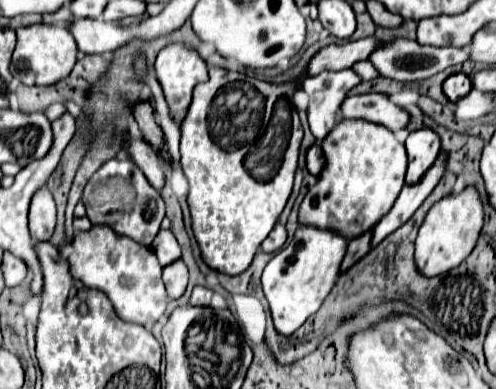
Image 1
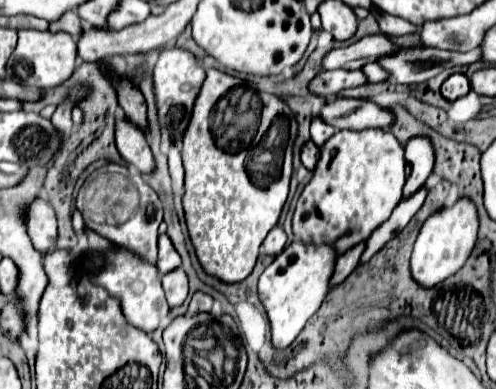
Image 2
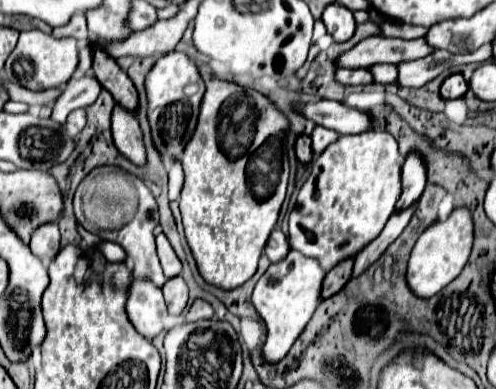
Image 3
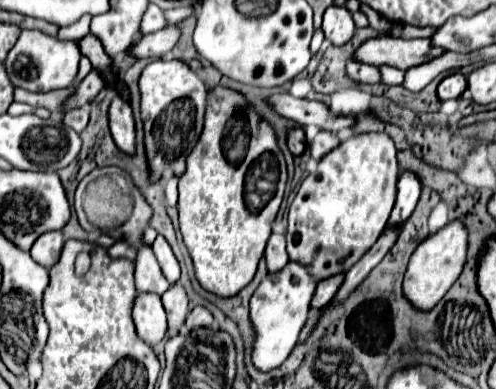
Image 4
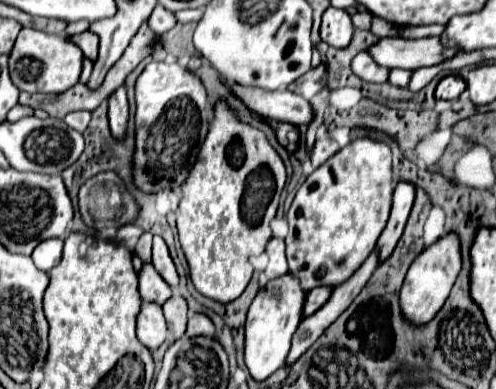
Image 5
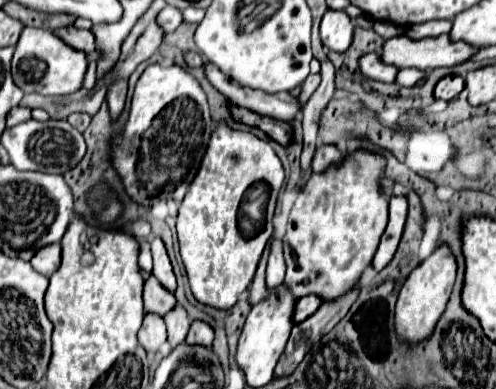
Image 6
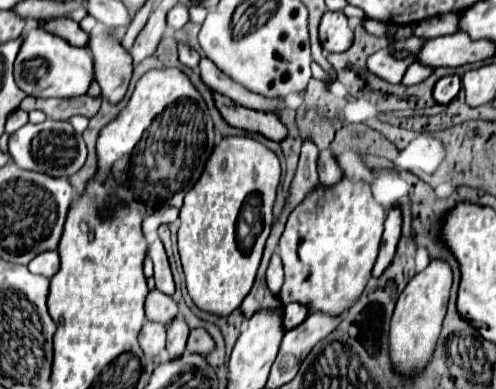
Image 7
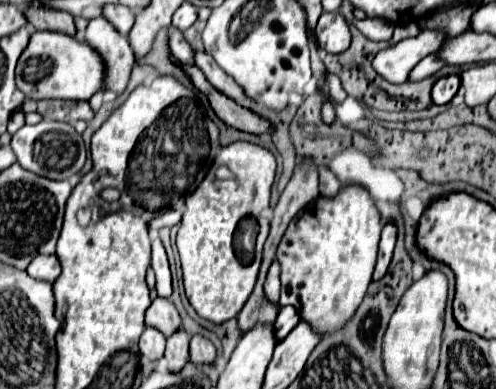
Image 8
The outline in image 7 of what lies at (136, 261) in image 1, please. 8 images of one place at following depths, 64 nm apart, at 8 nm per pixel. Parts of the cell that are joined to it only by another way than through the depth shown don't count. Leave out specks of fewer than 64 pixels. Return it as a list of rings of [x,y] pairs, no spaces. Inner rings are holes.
[[[146,322],[138,340],[146,356],[158,356],[166,344],[166,328],[156,322]]]

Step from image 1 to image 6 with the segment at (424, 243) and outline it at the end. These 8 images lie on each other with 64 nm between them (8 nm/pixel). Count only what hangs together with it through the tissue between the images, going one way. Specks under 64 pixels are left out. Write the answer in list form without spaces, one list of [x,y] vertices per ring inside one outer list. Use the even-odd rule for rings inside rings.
[[[438,246],[428,260],[424,260],[416,270],[412,270],[412,274],[408,276],[408,280],[400,290],[394,316],[396,334],[402,344],[420,344],[432,336],[440,316],[444,314],[446,302],[454,286],[454,278],[456,278],[456,260],[450,254],[448,246]]]

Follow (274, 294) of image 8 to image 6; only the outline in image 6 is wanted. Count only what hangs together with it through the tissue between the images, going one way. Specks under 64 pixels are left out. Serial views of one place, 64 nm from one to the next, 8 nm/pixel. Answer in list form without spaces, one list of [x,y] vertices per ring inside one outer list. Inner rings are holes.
[[[276,238],[272,242],[270,260],[268,260],[268,268],[266,268],[268,288],[278,288],[284,282],[284,272],[286,272],[286,264],[284,264],[284,256],[282,256],[282,242]]]

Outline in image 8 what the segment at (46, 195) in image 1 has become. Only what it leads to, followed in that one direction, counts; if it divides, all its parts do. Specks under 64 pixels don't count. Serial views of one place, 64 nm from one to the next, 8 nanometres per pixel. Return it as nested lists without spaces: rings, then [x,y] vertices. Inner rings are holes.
[[[36,256],[28,266],[28,274],[36,280],[44,280],[54,284],[60,276],[60,262],[56,256]]]

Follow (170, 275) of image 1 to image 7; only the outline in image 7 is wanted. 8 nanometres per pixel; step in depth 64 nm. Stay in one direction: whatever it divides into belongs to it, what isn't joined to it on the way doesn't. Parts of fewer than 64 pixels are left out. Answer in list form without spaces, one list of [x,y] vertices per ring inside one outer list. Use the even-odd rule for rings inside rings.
[[[180,316],[176,320],[172,320],[172,324],[168,324],[168,342],[166,342],[168,360],[174,360],[176,356],[182,356],[184,354],[188,332],[190,330],[188,330],[186,322]]]

